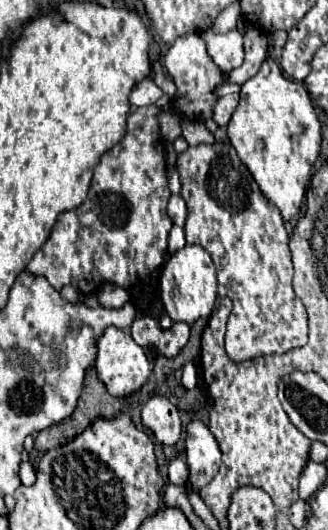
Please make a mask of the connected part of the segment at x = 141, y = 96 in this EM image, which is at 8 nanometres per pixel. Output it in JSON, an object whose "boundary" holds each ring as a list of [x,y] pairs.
{"boundary":[[[151,77],[143,79],[141,83],[137,83],[129,95],[129,103],[135,107],[143,107],[143,105],[153,105],[161,99],[163,91],[155,85],[155,81]]]}

